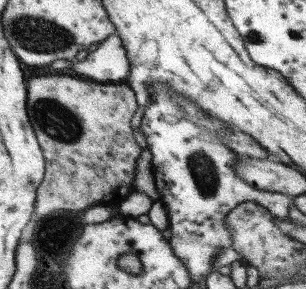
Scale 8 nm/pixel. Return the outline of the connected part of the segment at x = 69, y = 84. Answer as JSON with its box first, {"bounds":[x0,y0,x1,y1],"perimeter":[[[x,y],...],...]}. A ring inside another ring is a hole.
{"bounds":[26,75,143,222],"perimeter":[[[71,75],[35,76],[27,81],[26,112],[45,158],[45,175],[37,188],[32,222],[56,210],[84,211],[94,205],[117,205],[133,192],[137,160],[143,151],[130,125],[138,106],[132,87],[124,81],[100,83]]]}

